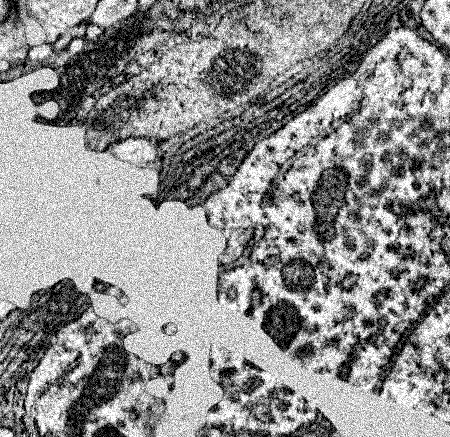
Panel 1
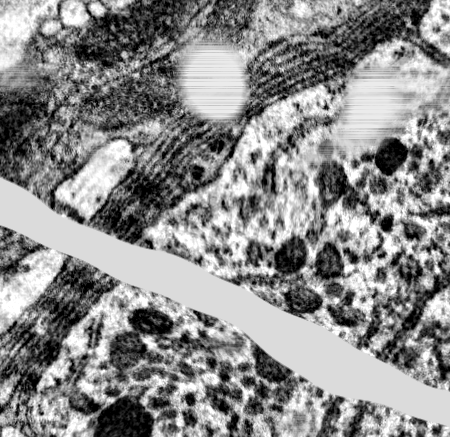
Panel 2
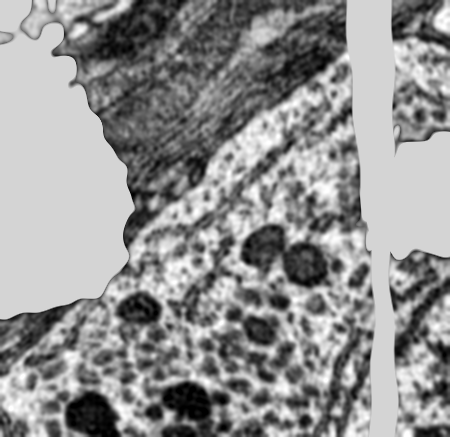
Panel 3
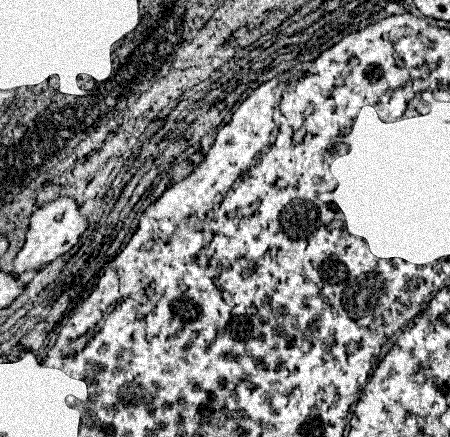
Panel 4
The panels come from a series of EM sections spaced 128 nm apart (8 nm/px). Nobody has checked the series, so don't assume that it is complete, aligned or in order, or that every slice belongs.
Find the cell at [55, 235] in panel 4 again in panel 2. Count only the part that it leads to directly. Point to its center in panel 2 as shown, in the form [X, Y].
[87, 191]

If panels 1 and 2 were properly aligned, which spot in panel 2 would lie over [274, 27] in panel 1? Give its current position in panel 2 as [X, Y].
[270, 13]

